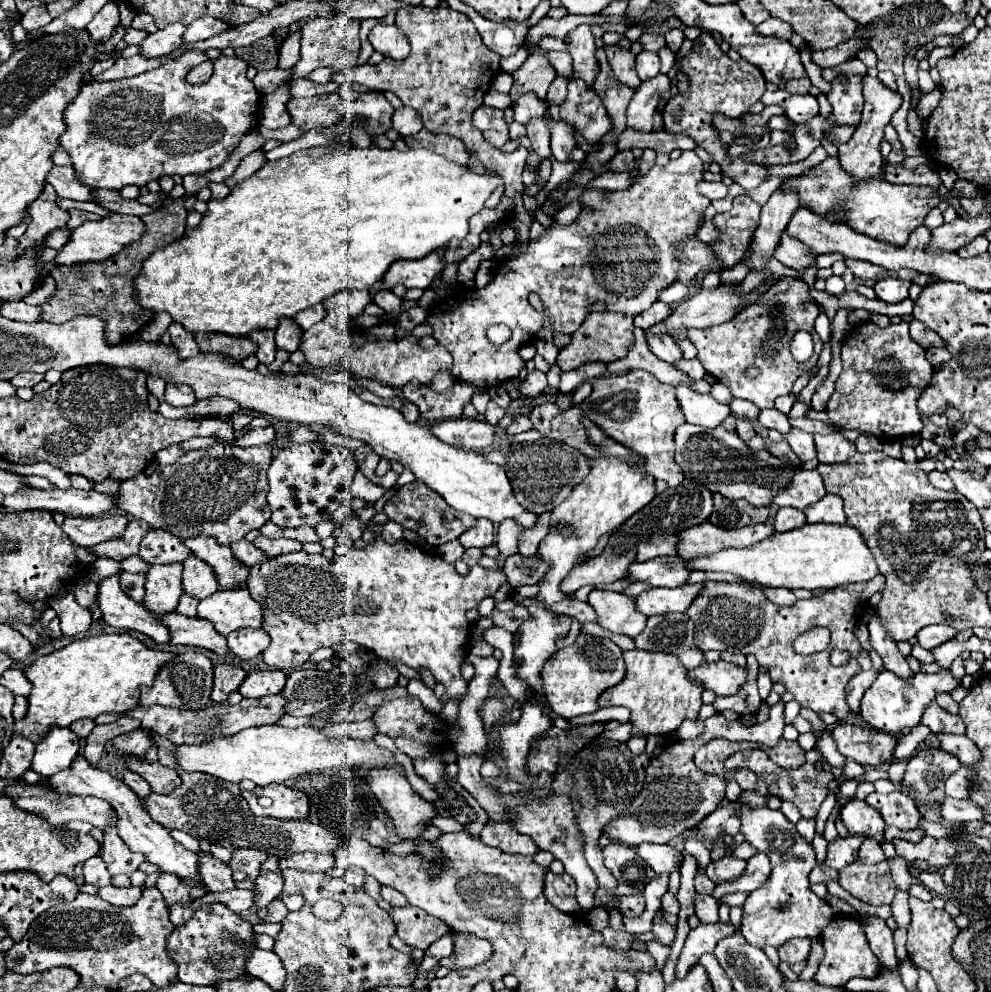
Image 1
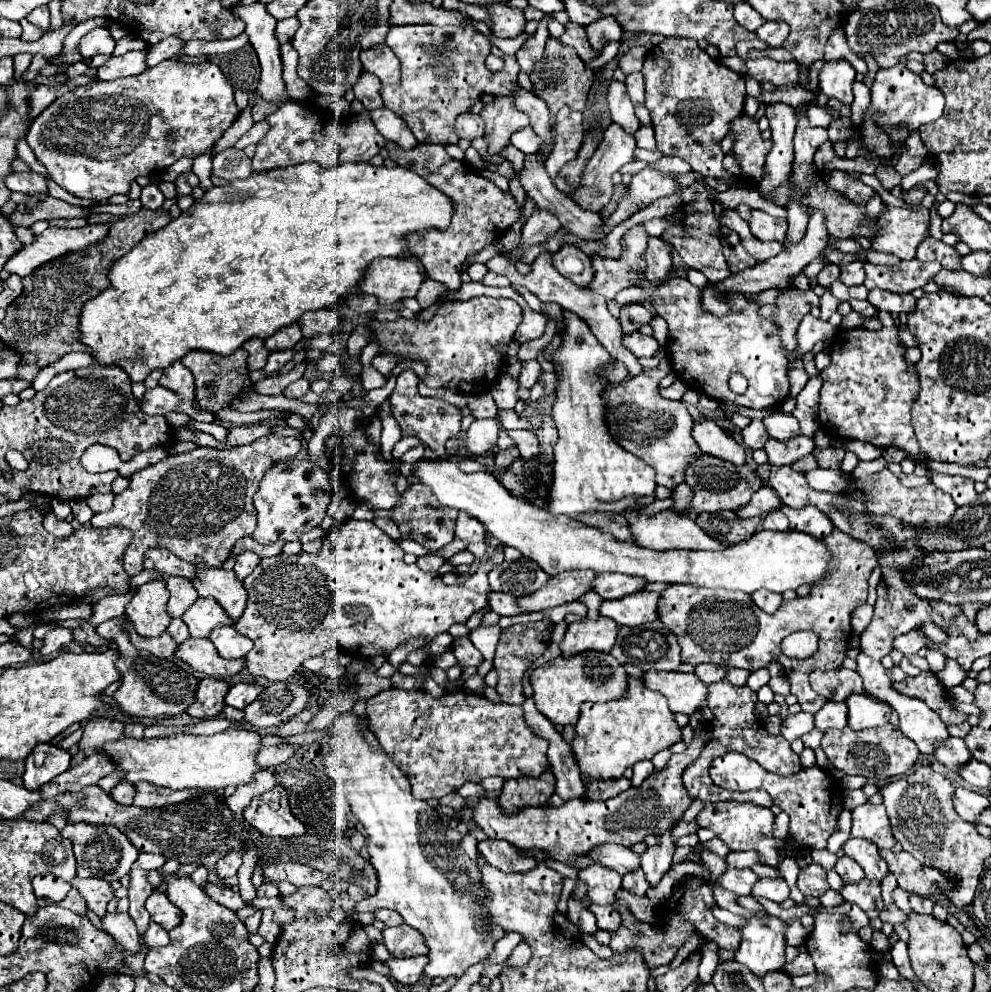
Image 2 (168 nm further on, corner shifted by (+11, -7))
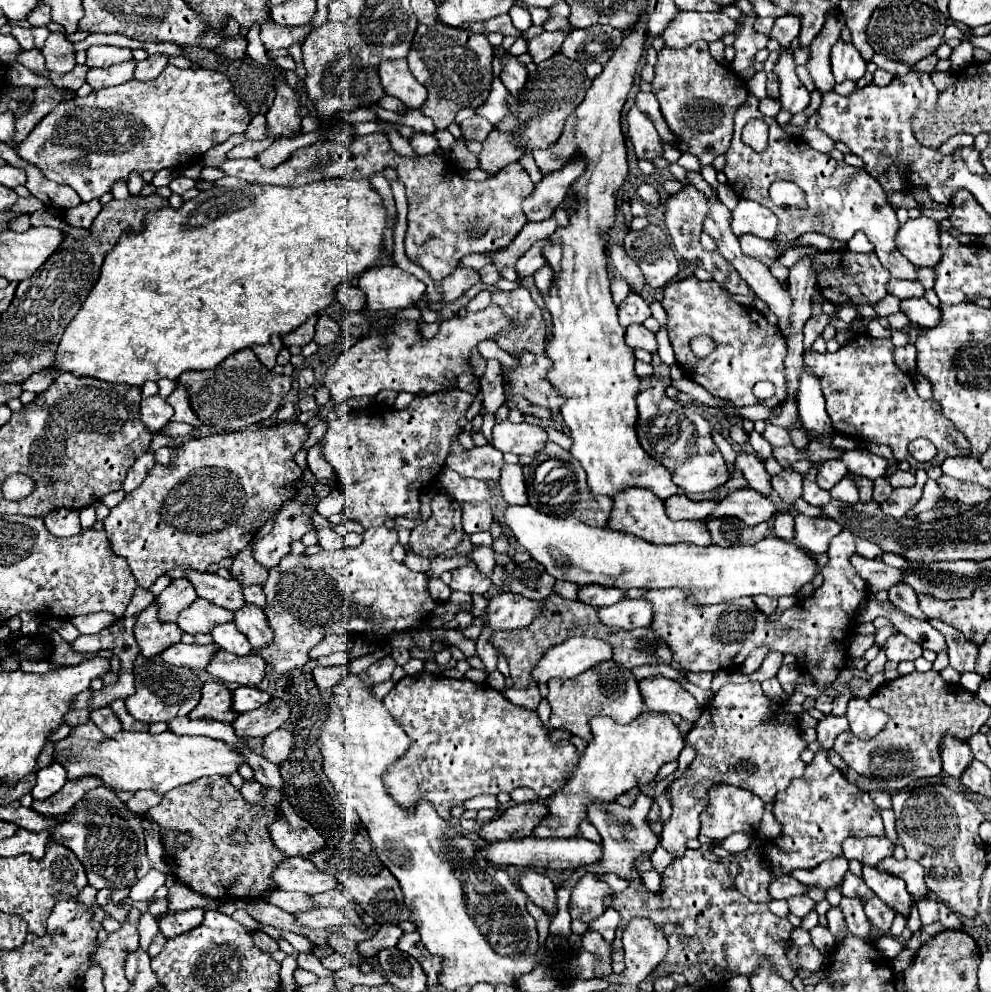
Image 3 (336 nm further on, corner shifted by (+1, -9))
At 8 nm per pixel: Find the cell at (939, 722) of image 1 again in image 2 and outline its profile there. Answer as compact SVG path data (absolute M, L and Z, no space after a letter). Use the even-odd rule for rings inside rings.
M948 738L946 746L940 746L934 756L950 772L960 772L960 768L970 762L970 750L962 738Z

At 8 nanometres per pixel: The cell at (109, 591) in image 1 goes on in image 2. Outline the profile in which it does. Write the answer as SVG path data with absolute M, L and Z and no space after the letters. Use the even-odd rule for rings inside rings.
M130 622L126 624L126 630L128 630L128 634L130 634L130 640L132 640L132 644L138 648L138 650L148 650L148 652L152 652L154 656L158 656L158 658L172 658L174 654L176 654L176 650L178 650L178 644L170 638L170 634L162 634L162 636L158 636L158 638L142 638L142 636L138 636L138 634L134 634L134 628L130 626Z

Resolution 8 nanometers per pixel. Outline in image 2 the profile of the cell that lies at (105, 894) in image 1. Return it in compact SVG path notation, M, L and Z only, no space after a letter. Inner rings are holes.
M106 914L102 918L102 924L106 928L106 932L130 954L136 954L142 950L142 938L136 930L134 920L130 918L130 914Z

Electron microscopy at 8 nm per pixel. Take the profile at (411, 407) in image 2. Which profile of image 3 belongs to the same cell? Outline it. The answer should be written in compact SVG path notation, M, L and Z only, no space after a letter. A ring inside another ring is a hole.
M454 388L424 398L416 396L412 404L400 412L370 406L330 422L322 438L324 458L332 464L341 484L346 518L360 522L364 528L382 526L386 520L398 516L418 520L420 488L436 480L444 468L454 438L466 426L466 412L472 400L468 392Z

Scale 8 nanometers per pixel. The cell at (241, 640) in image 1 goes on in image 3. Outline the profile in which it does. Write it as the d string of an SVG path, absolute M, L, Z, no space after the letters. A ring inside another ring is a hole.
M234 622L216 626L216 628L212 630L212 638L214 638L214 642L216 642L220 648L224 648L224 650L236 654L236 656L246 656L246 654L252 652L250 640L234 626Z

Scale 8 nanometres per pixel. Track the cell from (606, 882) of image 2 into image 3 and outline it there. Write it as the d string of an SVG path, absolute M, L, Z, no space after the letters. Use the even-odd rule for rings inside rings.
M594 872L584 874L578 884L572 888L570 914L582 922L592 922L596 916L602 916L606 910L604 898L610 894L610 886Z

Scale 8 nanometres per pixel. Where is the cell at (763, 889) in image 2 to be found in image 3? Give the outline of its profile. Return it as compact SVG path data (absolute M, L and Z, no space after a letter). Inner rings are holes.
M792 896L792 898L788 898L786 902L788 902L790 912L792 912L794 916L798 916L798 918L804 918L804 916L816 906L816 902L810 900L808 896Z

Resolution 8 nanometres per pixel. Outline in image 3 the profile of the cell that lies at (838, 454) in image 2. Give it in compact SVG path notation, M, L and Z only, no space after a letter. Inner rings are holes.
M848 450L842 454L842 462L846 464L846 468L856 474L856 476L866 476L870 480L876 480L878 476L884 476L888 462L882 460L880 456L872 454L870 450Z

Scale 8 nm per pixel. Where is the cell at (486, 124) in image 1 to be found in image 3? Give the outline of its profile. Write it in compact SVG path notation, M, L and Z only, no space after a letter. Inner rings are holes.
M474 116L474 118L470 118L470 120L464 120L464 122L460 124L460 128L462 128L464 140L484 142L486 136L490 134L490 130L492 130L492 124L490 124L486 118L482 118L482 116Z

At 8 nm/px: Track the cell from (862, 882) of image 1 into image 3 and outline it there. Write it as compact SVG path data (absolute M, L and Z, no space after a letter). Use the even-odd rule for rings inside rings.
M872 896L870 900L866 900L864 912L866 912L868 920L870 920L874 926L878 926L878 928L882 928L882 930L888 930L888 928L892 926L894 912L892 912L892 908L888 908L878 896Z

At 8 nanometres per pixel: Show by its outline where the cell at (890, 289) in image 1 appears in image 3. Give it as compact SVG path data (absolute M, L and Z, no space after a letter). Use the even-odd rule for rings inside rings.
M926 298L902 300L900 310L910 318L910 322L920 326L936 326L940 322L940 310L934 308Z

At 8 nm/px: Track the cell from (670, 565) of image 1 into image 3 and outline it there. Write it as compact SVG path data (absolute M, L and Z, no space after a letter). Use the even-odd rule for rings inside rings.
M588 584L584 588L578 590L578 600L594 606L594 608L602 608L602 606L612 606L616 602L620 602L624 598L626 592L620 592L620 588L604 588L598 584Z

